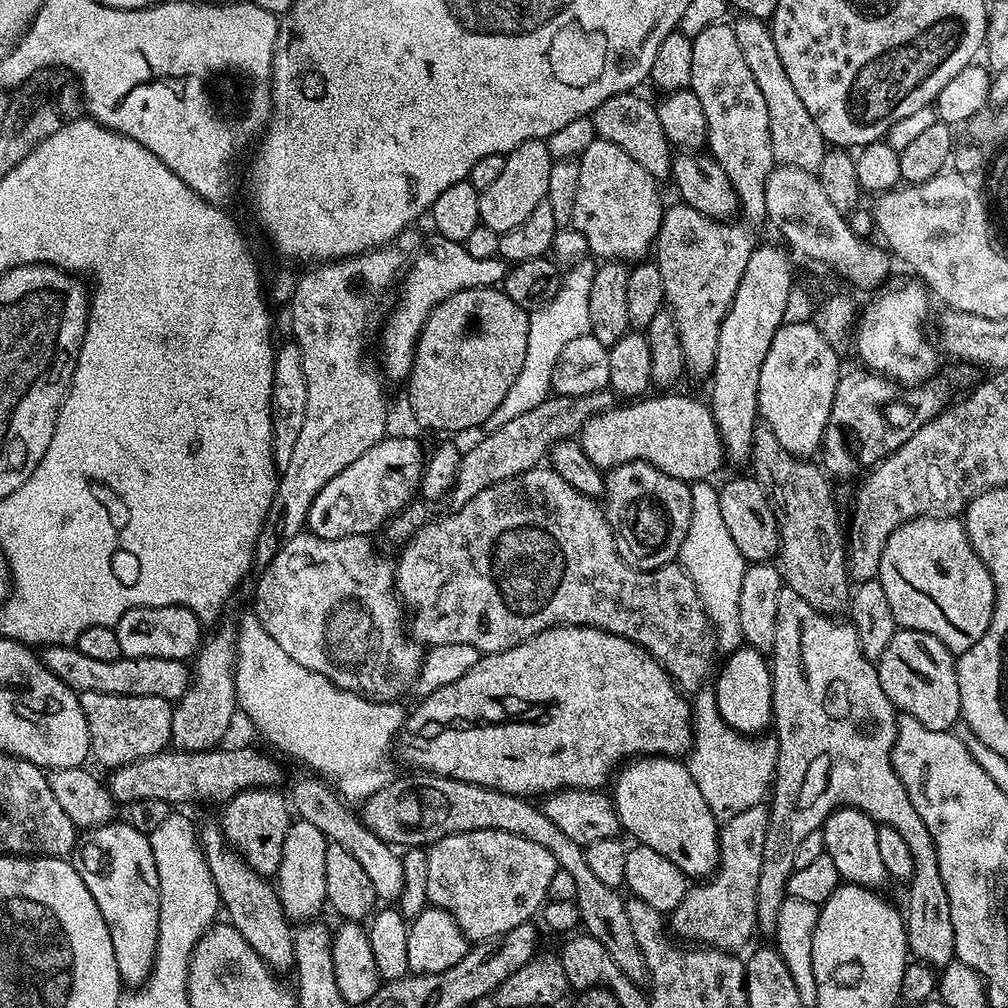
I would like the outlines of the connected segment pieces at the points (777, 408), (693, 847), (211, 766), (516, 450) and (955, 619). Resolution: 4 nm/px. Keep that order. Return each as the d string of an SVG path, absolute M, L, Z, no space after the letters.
M785 322L774 334L770 354L762 362L762 378L758 378L758 416L790 454L812 458L821 451L834 390L842 375L840 360L841 353L832 349L811 322Z
M670 756L636 758L619 773L619 776L616 796L614 792L614 807L616 815L620 817L621 829L625 833L628 831L636 844L650 846L658 850L662 858L670 858L670 862L674 862L674 866L678 866L678 870L682 870L685 876L711 877L718 867L720 858L718 821L706 799L702 798L702 790L698 790L698 782L694 782L687 763L683 759Z
M217 746L211 751L202 752L165 750L132 764L123 764L111 773L112 799L120 806L142 798L158 798L170 806L188 804L191 800L205 800L208 804L220 806L234 799L239 792L277 787L276 783L284 776L278 761L252 748L228 747Z
M605 390L603 392L591 392L588 396L557 396L555 394L549 395L548 399L543 400L538 406L534 406L534 410L526 410L526 414L518 414L518 418L513 418L511 422L506 422L505 424L495 425L491 429L492 433L489 436L484 436L480 441L477 442L476 445L473 446L469 452L465 451L460 458L460 465L458 466L458 478L456 479L456 487L454 489L454 496L457 496L457 501L463 502L465 500L473 500L474 497L479 494L482 490L486 490L490 486L494 486L498 482L502 482L506 478L514 478L518 474L522 474L526 470L530 470L531 468L537 467L547 457L548 449L552 447L552 444L558 440L571 440L575 437L579 432L584 429L584 424L587 420L596 415L597 412L607 412L609 408L613 407L614 404L614 396L611 391Z
M915 516L898 526L882 550L878 579L882 590L886 590L886 602L890 602L890 610L901 629L913 628L916 632L930 634L954 654L970 650L970 646L986 634L986 626L990 626L996 601L992 575L973 550L963 523L955 516Z

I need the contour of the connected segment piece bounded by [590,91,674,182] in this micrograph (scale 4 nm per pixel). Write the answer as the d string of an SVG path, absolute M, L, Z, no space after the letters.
M635 91L614 94L614 98L606 98L602 106L592 111L590 123L599 139L614 142L614 146L622 146L642 170L646 170L656 181L664 182L672 175L674 146L666 138L666 130L662 130L662 122L658 122L657 105L651 104L644 96L636 96Z

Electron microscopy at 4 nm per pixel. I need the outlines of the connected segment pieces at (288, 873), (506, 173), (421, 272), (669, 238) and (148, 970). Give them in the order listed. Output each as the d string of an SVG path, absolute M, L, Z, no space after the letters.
M297 819L295 822L289 823L286 842L282 842L282 862L280 863L280 869L274 877L274 887L280 894L284 914L288 917L289 921L312 922L319 917L316 915L320 911L325 911L328 899L328 895L326 894L326 850L329 846L329 837L324 836L322 830L318 830L318 826L314 826L302 819Z
M527 140L522 142L504 156L504 165L502 166L502 175L494 183L486 186L486 190L480 193L480 222L490 226L490 230L501 234L514 230L522 222L526 222L526 217L538 206L538 202L548 199L548 187L550 186L550 170L554 163L554 155L548 149L549 145L543 140Z
M435 238L412 260L408 273L404 276L404 285L400 288L400 301L392 308L384 329L380 332L380 348L384 351L384 372L392 380L407 381L408 372L412 369L412 359L416 353L416 340L420 336L422 326L426 318L436 307L450 294L458 294L462 290L474 290L475 288L491 288L499 285L506 275L505 261L491 256L490 258L473 258L470 250L464 248L463 243L458 240L446 240Z
M676 202L665 211L654 245L654 263L662 274L664 302L676 323L685 369L704 378L711 377L716 364L720 323L730 310L754 247L747 230L734 225L712 220L688 204Z
M123 822L101 824L99 828L87 829L77 839L70 856L76 865L90 898L98 902L106 930L110 930L110 942L114 942L114 962L118 962L118 974L125 985L139 989L152 977L152 968L156 965L156 947L158 946L158 918L160 917L160 891L158 890L158 866L154 866L154 850L145 833L134 830Z

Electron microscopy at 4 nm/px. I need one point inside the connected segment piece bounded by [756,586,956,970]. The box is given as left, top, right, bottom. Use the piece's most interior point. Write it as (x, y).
(835, 728)

